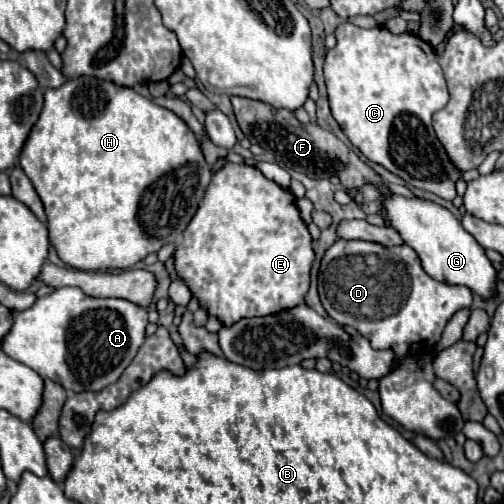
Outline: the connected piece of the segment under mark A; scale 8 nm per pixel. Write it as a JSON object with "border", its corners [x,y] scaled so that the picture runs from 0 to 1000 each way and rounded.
{"border":[[[125,569],[125,573],[109,573],[105,581],[89,585],[89,589],[77,589],[58,613],[50,617],[38,617],[26,625],[26,649],[18,653],[18,661],[6,669],[2,677],[2,692],[30,716],[62,728],[65,736],[73,736],[81,748],[93,748],[117,764],[125,764],[129,776],[145,776],[145,780],[161,780],[161,776],[200,776],[204,768],[228,760],[244,736],[256,728],[256,720],[264,716],[268,700],[276,696],[276,688],[284,685],[288,677],[288,649],[292,649],[292,617],[268,601],[256,601],[256,597],[244,597],[244,593],[185,593],[185,589],[173,589],[161,573],[149,573],[149,569]]]}

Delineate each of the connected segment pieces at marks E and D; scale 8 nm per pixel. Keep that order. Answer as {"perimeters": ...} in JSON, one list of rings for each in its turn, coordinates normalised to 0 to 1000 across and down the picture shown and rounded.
{"perimeters":[[[[446,323],[446,331],[423,347],[387,431],[351,486],[347,534],[375,565],[379,581],[395,589],[399,609],[407,609],[415,625],[431,625],[442,645],[458,645],[478,629],[554,621],[601,597],[613,573],[617,522],[625,514],[617,482],[609,446],[597,438],[585,391],[573,375],[522,351],[510,331]]],[[[669,474],[637,514],[633,589],[653,629],[661,629],[673,645],[704,649],[720,669],[736,677],[740,692],[776,692],[788,704],[843,704],[851,700],[851,681],[855,696],[863,692],[899,621],[919,609],[935,609],[938,581],[927,569],[875,562],[851,550],[839,538],[827,502],[812,486],[760,490],[732,478]]]]}

